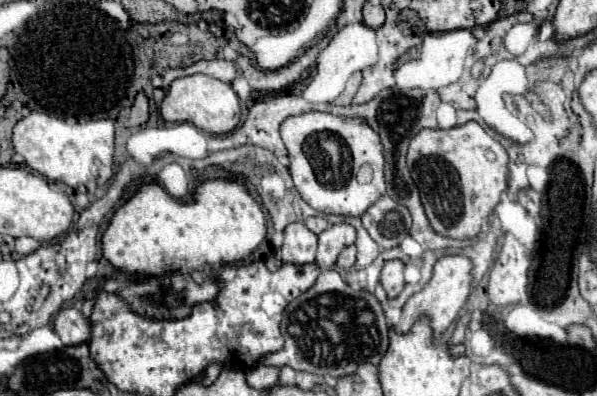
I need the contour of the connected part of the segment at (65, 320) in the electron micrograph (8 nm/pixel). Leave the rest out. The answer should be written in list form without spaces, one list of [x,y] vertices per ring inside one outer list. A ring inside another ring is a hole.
[[[75,307],[61,309],[53,321],[53,327],[63,345],[81,345],[89,341],[89,323]]]

